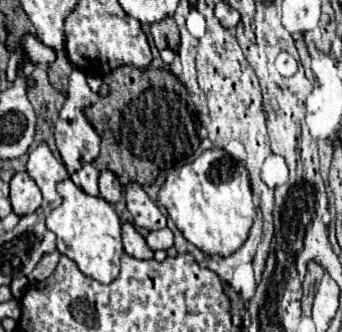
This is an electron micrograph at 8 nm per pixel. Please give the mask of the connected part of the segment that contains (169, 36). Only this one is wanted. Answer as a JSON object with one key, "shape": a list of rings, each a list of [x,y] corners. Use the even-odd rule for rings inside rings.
{"shape":[[[167,17],[161,23],[151,25],[151,35],[153,35],[153,41],[159,51],[163,51],[163,49],[177,51],[179,49],[179,29],[173,19]]]}

